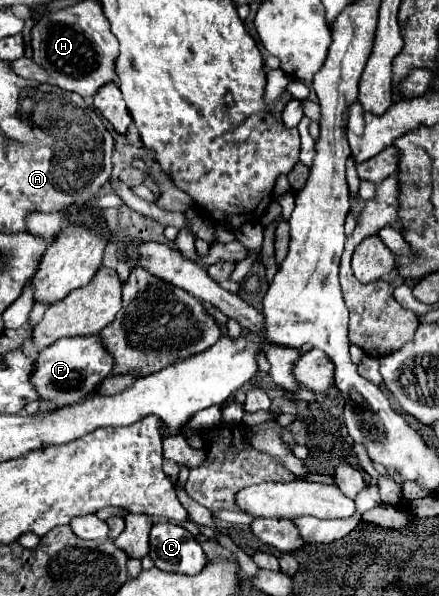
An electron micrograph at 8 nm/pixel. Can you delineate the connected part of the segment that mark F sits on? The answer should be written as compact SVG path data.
M99 335L59 339L57 343L39 351L29 381L35 387L41 401L63 407L79 403L89 393L97 391L97 387L111 373L111 369L113 369L113 357L103 349Z

